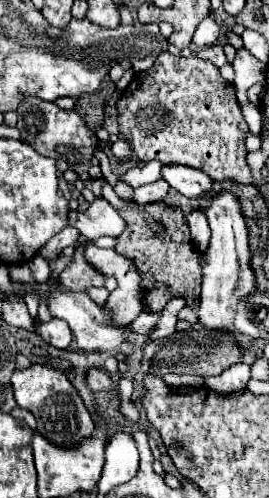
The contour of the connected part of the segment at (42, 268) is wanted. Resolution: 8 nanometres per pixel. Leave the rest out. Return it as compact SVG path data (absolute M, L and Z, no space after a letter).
M35 255L35 257L29 261L29 267L31 267L31 271L33 271L33 275L35 275L35 279L37 279L39 283L45 283L45 279L49 279L51 269L49 269L49 265L47 265L39 255Z

